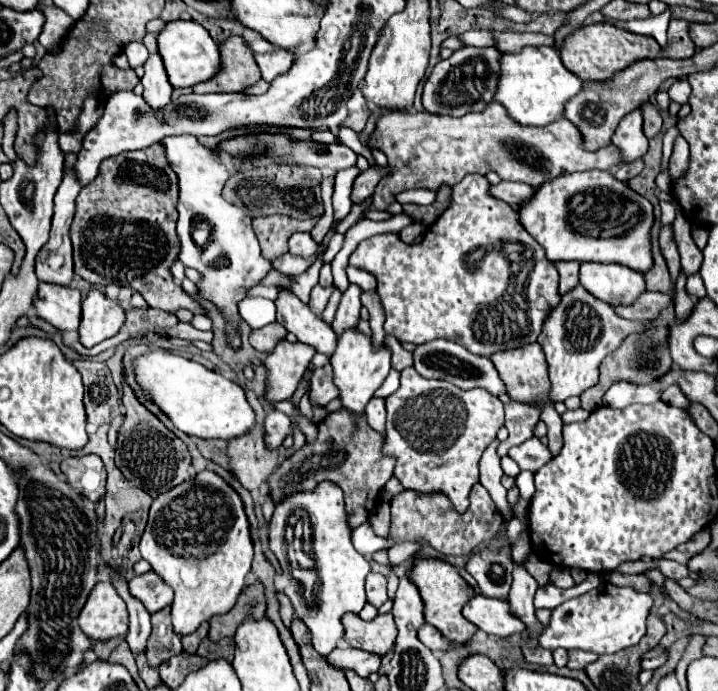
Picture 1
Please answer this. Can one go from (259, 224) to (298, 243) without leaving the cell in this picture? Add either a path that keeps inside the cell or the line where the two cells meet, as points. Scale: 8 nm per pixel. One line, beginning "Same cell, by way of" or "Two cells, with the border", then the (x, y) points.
Two cells, with the border (288, 253), (288, 241), (289, 238), (293, 236), (293, 234), (299, 232), (309, 233)

